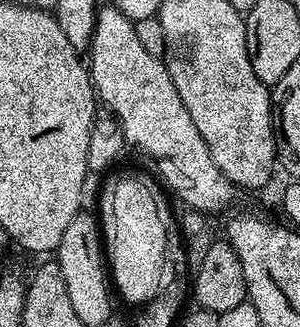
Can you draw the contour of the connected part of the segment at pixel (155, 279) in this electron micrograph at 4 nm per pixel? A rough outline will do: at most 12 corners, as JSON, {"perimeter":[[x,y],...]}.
{"perimeter":[[112,176],[98,223],[115,291],[143,306],[163,285],[161,197]]}

